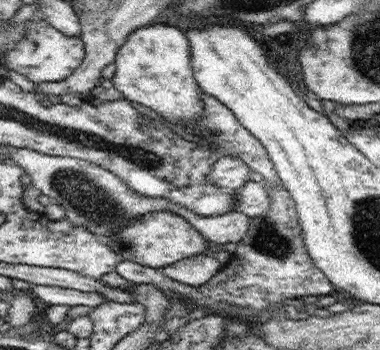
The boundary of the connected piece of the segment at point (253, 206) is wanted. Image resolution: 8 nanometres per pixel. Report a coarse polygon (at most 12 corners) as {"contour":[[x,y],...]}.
{"contour":[[249,180],[235,193],[237,210],[265,216],[271,199],[263,182]]}

